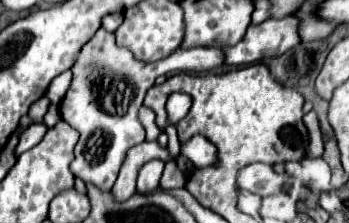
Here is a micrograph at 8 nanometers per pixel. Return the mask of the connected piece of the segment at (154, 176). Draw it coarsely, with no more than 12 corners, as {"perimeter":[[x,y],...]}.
{"perimeter":[[150,160],[136,178],[138,192],[160,184],[164,162]]}

